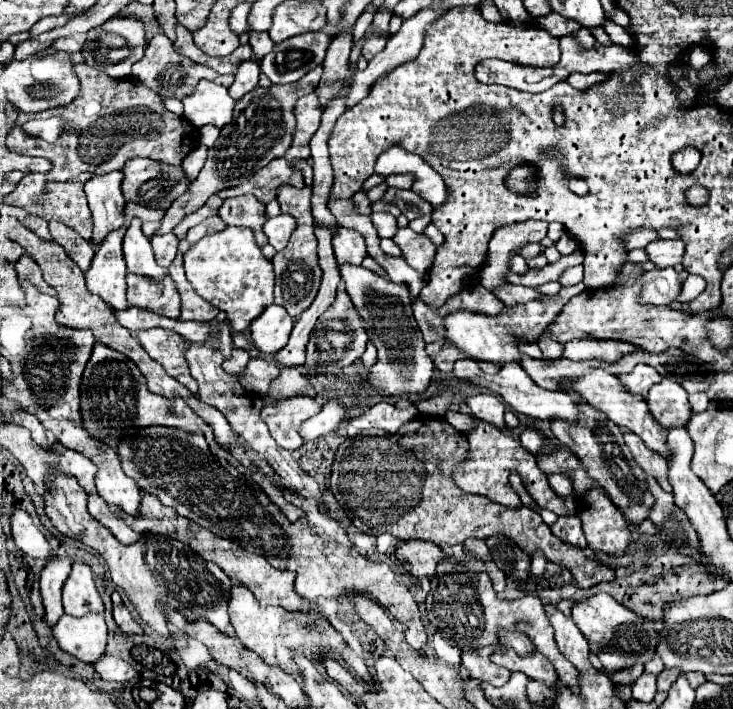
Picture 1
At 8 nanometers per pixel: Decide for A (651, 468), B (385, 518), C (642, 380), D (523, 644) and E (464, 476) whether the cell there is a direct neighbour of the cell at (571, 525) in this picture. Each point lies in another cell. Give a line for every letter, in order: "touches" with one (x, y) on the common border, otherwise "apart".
A: apart
B: touches (564, 541)
C: apart
D: apart
E: touches (567, 515)

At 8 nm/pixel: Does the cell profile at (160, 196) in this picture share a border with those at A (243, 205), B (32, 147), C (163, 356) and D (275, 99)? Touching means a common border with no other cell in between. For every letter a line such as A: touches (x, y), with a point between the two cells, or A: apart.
A: apart
B: touches (153, 158)
C: apart
D: touches (178, 196)

